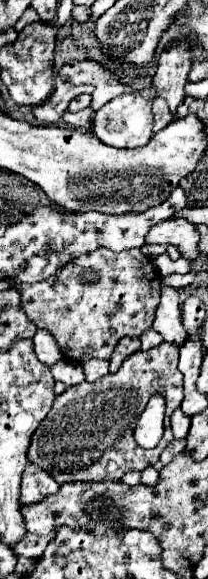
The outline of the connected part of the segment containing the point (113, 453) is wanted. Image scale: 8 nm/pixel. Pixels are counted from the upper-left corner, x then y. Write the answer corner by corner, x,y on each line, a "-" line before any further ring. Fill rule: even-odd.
161,343
149,351
137,351
123,361
115,375
105,375
95,383
79,383
55,397
49,415
33,435
29,461
41,465
57,483
69,481
121,481
127,471
143,471
159,461
161,451
171,443
171,413
183,399
183,375
177,369
179,347
-
165,391
167,425
165,435
155,449
143,449
135,443
133,431
151,393

